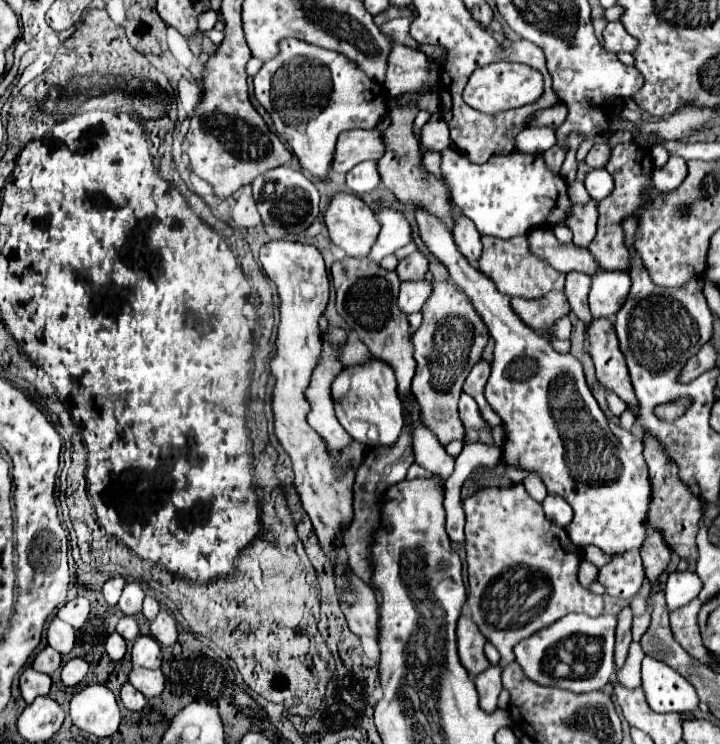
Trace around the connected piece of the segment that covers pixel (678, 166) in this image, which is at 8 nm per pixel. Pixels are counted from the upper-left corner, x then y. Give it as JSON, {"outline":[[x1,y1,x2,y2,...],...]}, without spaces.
{"outline":[[669,156,663,168,653,170,653,188,647,192,647,198,653,198,665,190,675,190,683,182,683,176,687,176,685,160,681,156]]}

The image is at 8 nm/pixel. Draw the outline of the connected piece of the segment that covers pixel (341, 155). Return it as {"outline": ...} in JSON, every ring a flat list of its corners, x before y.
{"outline":[[349,130,343,132,337,140,333,170,335,172,349,172,363,160,379,160,385,154,383,134,373,130]]}

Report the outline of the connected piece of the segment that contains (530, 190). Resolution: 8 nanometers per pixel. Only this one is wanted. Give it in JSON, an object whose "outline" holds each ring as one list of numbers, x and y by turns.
{"outline":[[447,148,441,150,441,176,451,190,451,200,477,226,479,234,507,240,523,236,531,228,563,224,573,232,573,244,579,248,587,248,597,234,597,202,591,200,585,206,573,204,567,196,565,180,547,168,543,152,529,154,515,150,479,166,457,150]]}

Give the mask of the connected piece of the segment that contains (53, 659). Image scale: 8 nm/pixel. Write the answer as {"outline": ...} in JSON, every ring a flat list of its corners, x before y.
{"outline":[[43,648,37,656,35,656,35,660,33,660,33,664,31,664,31,668,33,670,37,670,37,672,43,672,43,674,53,674,57,668,61,666,61,656,53,650,53,648]]}

